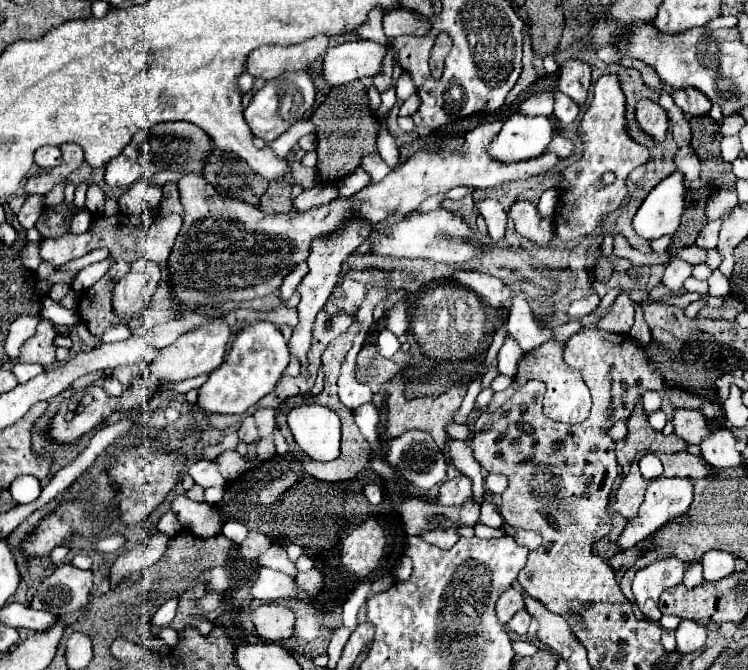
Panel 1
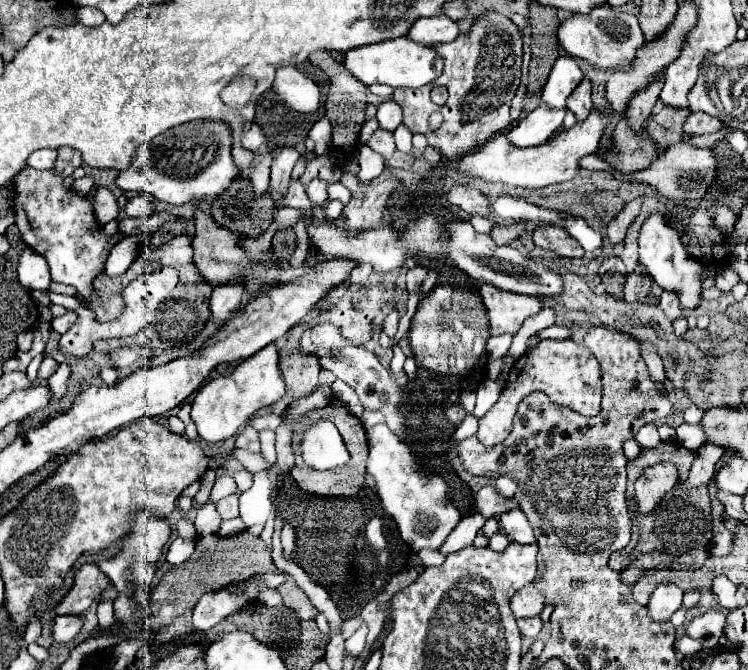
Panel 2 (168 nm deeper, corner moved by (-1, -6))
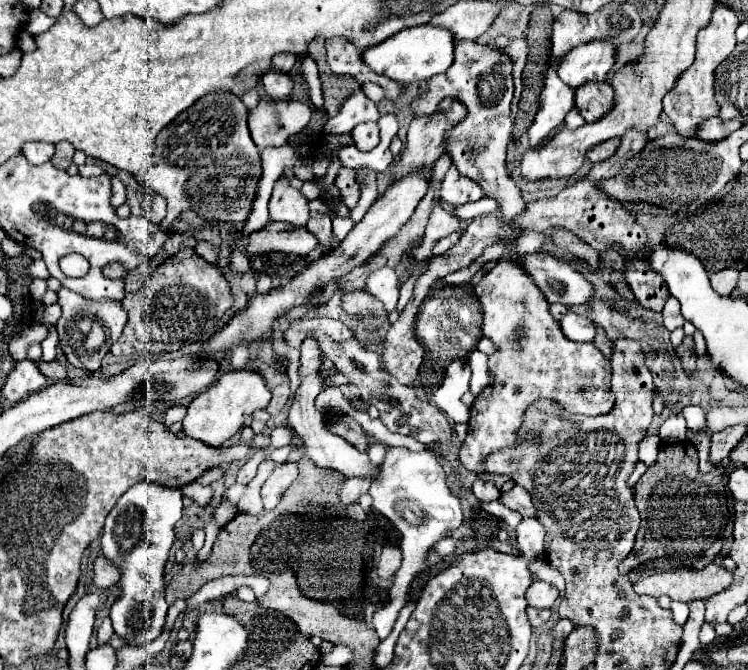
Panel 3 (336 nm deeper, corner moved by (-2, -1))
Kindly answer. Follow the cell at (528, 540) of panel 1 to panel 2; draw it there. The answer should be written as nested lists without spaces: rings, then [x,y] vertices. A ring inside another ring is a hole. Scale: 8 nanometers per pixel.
[[[521,510],[503,512],[499,516],[499,522],[501,522],[501,530],[509,536],[509,540],[519,542],[519,544],[533,544],[533,542],[537,542],[535,534],[533,534],[533,528],[531,528],[527,516]]]

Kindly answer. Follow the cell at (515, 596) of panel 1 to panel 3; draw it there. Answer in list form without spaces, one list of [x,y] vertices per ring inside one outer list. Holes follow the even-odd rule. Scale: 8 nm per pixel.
[[[534,581],[526,591],[526,599],[528,599],[528,605],[536,609],[550,609],[558,599],[558,589],[550,583]]]

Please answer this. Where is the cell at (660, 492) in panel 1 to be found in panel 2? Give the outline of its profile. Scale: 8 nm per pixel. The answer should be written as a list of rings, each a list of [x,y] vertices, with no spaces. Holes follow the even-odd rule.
[[[705,444],[705,446],[701,446],[697,452],[699,452],[699,454],[697,454],[695,460],[693,460],[689,478],[683,482],[683,488],[689,488],[689,490],[707,486],[709,478],[713,478],[713,474],[715,474],[715,466],[717,466],[719,458],[723,456],[725,448],[715,446],[715,444]]]

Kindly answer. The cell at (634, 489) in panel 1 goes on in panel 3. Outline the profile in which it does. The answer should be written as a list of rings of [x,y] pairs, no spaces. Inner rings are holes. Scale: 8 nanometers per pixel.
[[[714,563],[706,565],[700,571],[692,569],[676,569],[650,575],[638,583],[634,583],[634,591],[638,595],[660,597],[668,595],[672,601],[690,603],[694,599],[708,599],[728,587],[732,583],[732,573]]]

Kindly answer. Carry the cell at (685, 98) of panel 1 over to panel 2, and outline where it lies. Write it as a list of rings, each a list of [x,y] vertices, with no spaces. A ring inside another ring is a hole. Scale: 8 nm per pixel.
[[[691,112],[683,124],[683,130],[687,136],[699,136],[699,134],[711,134],[723,128],[723,122],[717,118],[705,114],[705,112]]]

